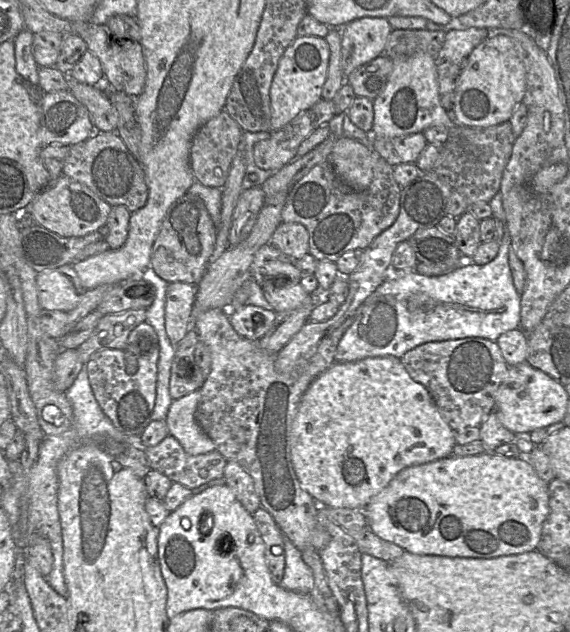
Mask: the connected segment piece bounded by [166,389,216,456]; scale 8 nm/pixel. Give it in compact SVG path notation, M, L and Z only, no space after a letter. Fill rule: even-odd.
M198 389L179 399L173 399L166 417L169 434L193 456L216 450L214 442L195 418L200 398L201 393Z

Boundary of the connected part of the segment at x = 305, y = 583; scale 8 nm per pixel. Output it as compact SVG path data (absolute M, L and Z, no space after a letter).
M290 539L285 540L285 569L281 583L284 589L299 593L310 593L314 577L302 557L302 551Z

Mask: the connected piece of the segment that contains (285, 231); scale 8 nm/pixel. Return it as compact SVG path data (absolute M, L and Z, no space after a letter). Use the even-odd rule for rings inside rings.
M280 223L273 232L270 243L296 260L309 253L309 233L300 223Z

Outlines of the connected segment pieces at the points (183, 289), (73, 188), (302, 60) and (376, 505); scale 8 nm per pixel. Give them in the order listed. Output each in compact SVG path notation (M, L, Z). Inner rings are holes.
M171 282L167 286L165 326L171 343L177 345L192 327L197 284Z
M62 174L53 187L37 194L26 210L40 226L62 237L80 237L106 225L111 207L87 186Z
M297 36L282 55L270 87L272 130L279 129L322 98L328 75L330 48L323 37Z
M494 451L464 457L450 455L404 468L363 511L376 535L411 553L490 559L537 549L550 510L548 485L523 456L507 457Z

